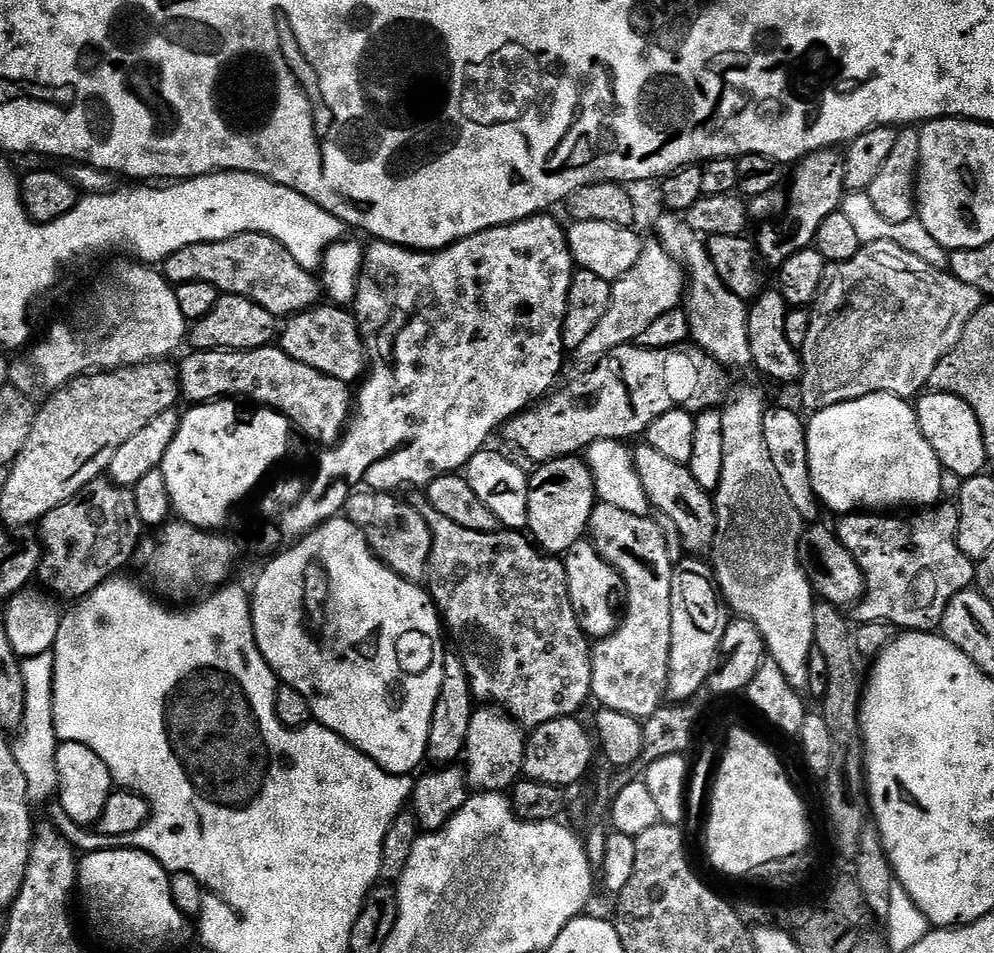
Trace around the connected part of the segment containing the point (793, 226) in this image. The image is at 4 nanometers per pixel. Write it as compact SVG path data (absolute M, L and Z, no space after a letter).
M824 148L820 152L811 152L803 160L795 165L796 173L792 176L792 185L788 188L788 217L780 225L768 224L757 236L754 236L754 247L759 259L773 266L779 266L786 262L786 258L793 256L798 250L809 247L815 241L818 234L818 226L826 222L830 214L834 214L845 199L844 190L844 158L836 148Z

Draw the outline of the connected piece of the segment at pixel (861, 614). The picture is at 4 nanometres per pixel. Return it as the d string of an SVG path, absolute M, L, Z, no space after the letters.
M933 506L917 511L909 520L887 520L884 514L844 514L839 517L840 525L835 525L836 539L850 550L854 562L864 577L864 594L855 605L857 625L891 624L893 629L910 632L931 632L939 629L940 619L948 603L960 592L969 591L976 579L973 560L964 556L956 545L957 509Z

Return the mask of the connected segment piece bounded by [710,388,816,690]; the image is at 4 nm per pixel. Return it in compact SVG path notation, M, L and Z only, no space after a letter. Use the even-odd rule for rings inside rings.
M744 388L728 405L725 403L722 408L722 478L720 485L716 487L714 493L714 503L716 506L716 529L714 530L714 538L710 549L710 567L716 586L720 590L721 597L729 609L739 619L748 620L754 627L759 630L764 639L764 647L767 655L774 662L778 662L778 666L782 670L782 674L786 674L786 682L790 682L790 686L797 690L804 690L808 687L808 656L814 647L814 634L816 627L814 626L814 593L810 582L806 578L806 574L800 565L800 550L798 541L802 535L801 529L792 528L798 524L798 517L792 510L790 502L790 494L786 494L786 486L782 486L782 478L778 478L778 470L774 470L774 462L770 462L770 450L766 450L766 438L764 437L764 414L766 405L760 401L760 396L752 388Z

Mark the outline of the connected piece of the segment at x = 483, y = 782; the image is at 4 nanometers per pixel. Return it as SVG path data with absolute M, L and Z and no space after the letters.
M480 706L473 711L466 749L466 775L477 793L507 793L524 771L526 732L515 720L492 706Z

